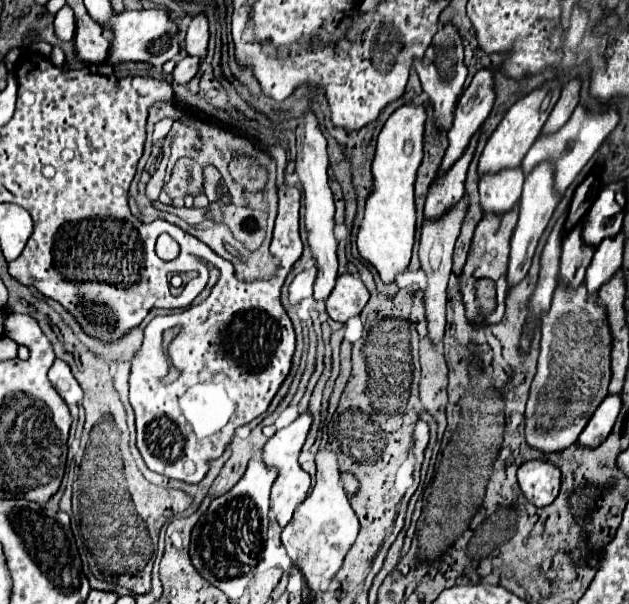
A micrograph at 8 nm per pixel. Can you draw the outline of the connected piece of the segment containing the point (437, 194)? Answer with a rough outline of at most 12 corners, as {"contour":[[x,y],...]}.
{"contour":[[478,134],[464,156],[430,188],[424,218],[434,220],[462,200]]}

